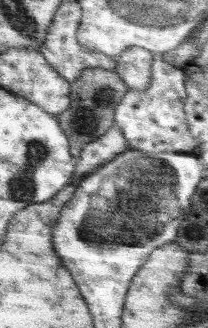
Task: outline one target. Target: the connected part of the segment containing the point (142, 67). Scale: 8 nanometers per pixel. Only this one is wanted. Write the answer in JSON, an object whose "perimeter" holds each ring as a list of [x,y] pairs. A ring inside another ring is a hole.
{"perimeter":[[[127,47],[114,57],[116,66],[112,70],[124,80],[128,89],[143,90],[148,87],[154,57],[156,55],[144,47]]]}

